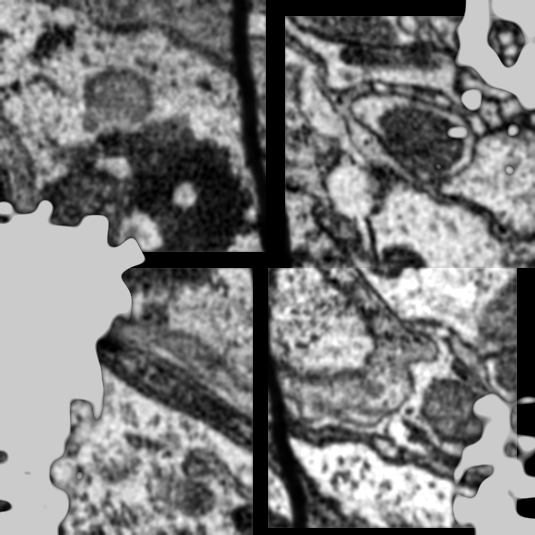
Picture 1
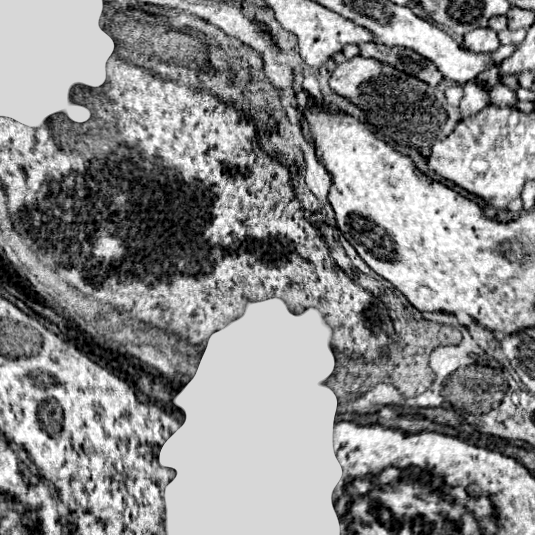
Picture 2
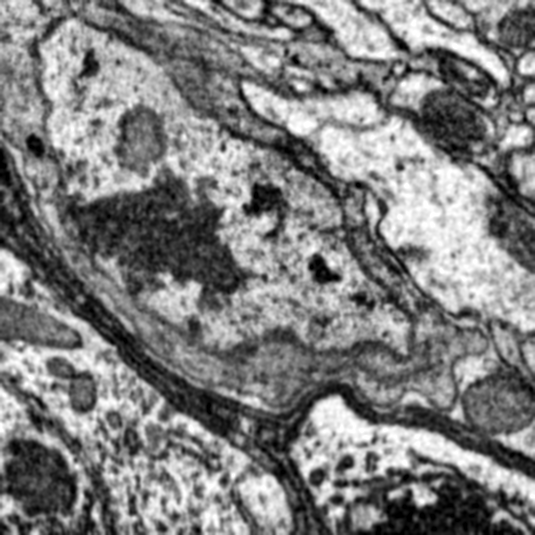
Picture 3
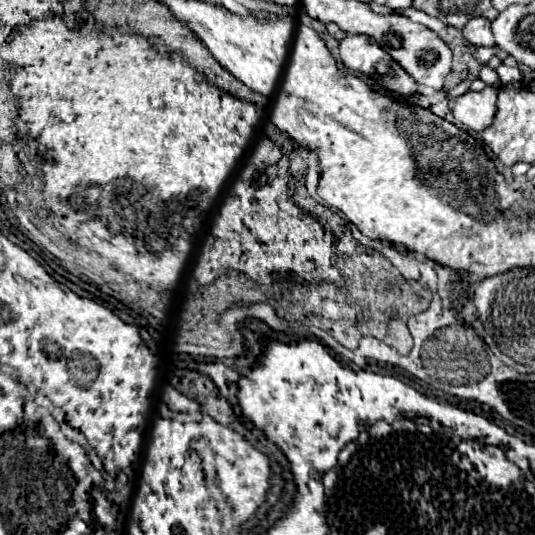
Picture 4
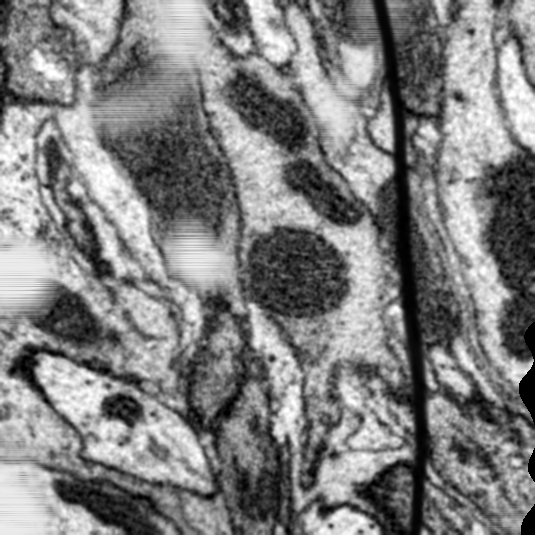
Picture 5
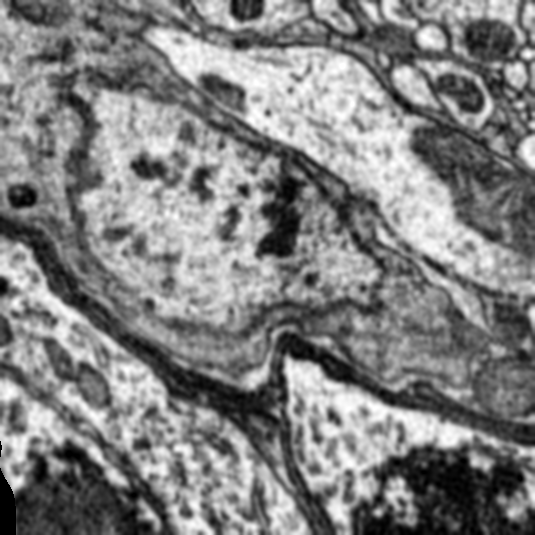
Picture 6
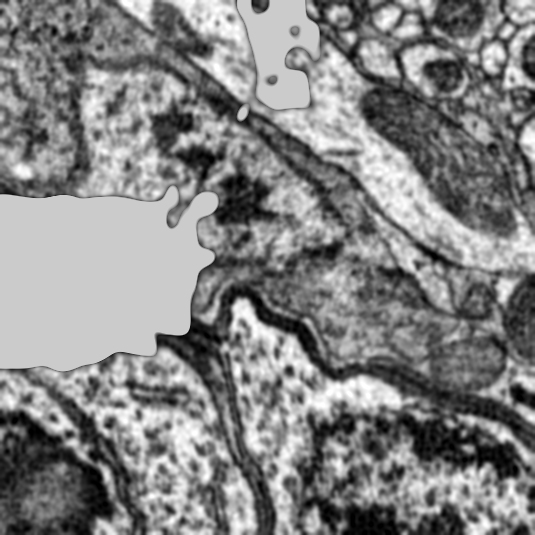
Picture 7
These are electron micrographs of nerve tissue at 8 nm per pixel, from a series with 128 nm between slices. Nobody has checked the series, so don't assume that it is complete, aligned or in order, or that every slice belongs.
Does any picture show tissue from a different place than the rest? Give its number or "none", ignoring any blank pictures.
5

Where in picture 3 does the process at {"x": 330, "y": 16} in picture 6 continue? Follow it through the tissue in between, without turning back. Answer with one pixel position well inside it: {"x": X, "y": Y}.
{"x": 299, "y": 18}

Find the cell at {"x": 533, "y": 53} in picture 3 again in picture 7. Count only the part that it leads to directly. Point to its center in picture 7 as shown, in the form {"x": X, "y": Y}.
{"x": 494, "y": 59}

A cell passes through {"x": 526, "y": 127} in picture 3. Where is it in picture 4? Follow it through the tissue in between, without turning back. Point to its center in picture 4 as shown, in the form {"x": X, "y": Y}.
{"x": 476, "y": 109}

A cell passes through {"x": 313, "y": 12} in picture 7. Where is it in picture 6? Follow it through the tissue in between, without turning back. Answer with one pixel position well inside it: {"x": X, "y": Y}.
{"x": 311, "y": 27}

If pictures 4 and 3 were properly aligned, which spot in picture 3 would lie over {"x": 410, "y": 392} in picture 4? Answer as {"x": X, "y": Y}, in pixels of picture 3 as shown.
{"x": 442, "y": 430}

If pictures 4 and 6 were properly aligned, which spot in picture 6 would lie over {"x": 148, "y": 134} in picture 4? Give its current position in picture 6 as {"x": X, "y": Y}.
{"x": 174, "y": 178}

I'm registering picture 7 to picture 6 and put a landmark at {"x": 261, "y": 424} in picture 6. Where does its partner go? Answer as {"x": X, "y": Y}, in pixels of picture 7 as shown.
{"x": 213, "y": 387}

